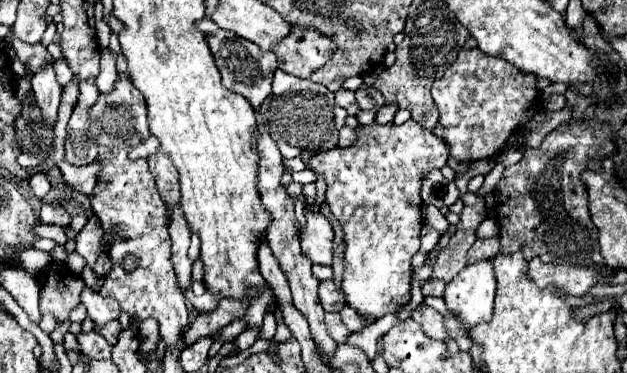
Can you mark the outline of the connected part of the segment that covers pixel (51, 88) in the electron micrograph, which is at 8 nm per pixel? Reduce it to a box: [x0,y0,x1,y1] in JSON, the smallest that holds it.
[32,66,62,124]

